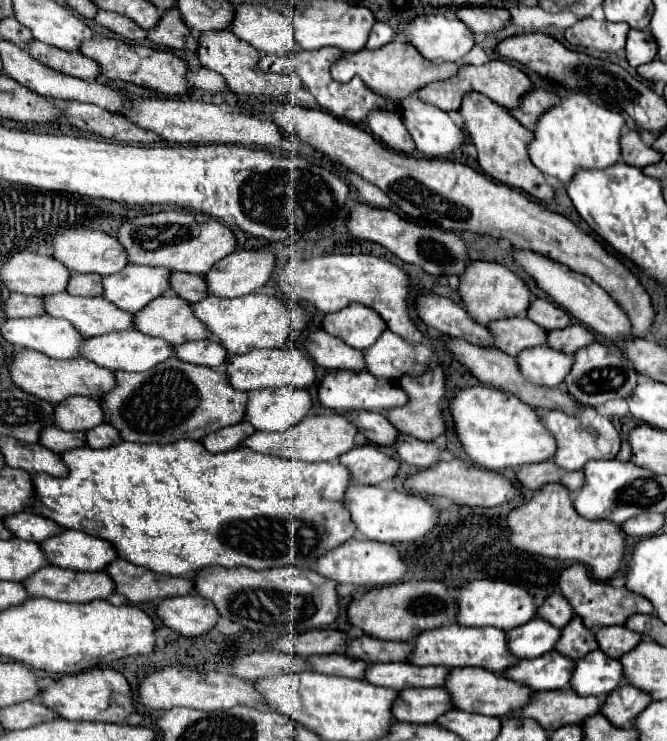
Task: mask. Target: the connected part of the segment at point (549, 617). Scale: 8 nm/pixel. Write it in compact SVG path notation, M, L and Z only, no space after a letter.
M554 593L550 595L544 605L538 609L538 615L546 621L550 621L554 627L562 629L564 625L568 625L568 621L574 617L572 613L572 605L568 605L568 601L564 601L564 595Z

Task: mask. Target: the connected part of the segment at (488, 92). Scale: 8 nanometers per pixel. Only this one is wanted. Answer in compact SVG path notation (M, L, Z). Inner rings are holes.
M492 59L484 65L460 65L458 73L444 79L444 81L438 81L438 83L428 83L424 85L422 89L416 91L416 95L426 101L426 103L432 103L436 107L440 107L442 111L456 111L460 107L460 101L462 101L462 95L466 91L478 91L482 95L486 95L488 99L492 99L494 103L502 105L502 107L508 107L512 109L516 105L516 101L530 89L530 79L524 71L520 71L518 67L514 65L508 65L506 61L502 59Z

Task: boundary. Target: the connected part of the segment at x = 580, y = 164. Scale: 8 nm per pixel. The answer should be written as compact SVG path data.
M568 91L566 97L558 99L558 103L552 105L546 113L542 113L540 119L536 121L532 131L532 141L528 143L528 155L542 173L552 175L562 183L568 183L578 169L606 169L620 161L618 141L622 135L622 127L624 127L624 119L620 113L594 103L584 91Z

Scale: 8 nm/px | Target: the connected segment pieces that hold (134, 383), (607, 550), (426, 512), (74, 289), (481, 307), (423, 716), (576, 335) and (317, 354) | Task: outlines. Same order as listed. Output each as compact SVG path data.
M174 357L174 359L168 359L168 361L160 363L160 365L156 365L148 373L118 373L116 371L114 375L116 375L118 385L116 385L116 389L112 389L110 393L106 393L106 395L100 397L100 405L104 409L104 421L110 423L110 425L114 425L120 431L120 435L122 435L124 441L132 441L132 443L174 443L174 441L180 441L180 439L196 439L196 441L202 441L208 433L214 433L214 431L218 431L222 427L228 427L228 425L236 425L236 423L240 423L244 419L244 405L248 403L248 393L246 391L232 389L230 381L228 381L228 375L222 373L222 369L200 367L200 365L184 363L184 361L180 361L180 359Z
M558 483L542 487L542 491L536 493L528 503L512 509L508 515L508 527L512 529L510 541L514 547L562 561L578 561L588 565L594 577L602 581L614 577L624 561L626 533L620 529L620 525L608 519L588 521L580 517L572 507L572 493Z
M350 485L344 495L344 503L352 513L352 521L358 527L358 533L372 541L382 543L414 543L426 537L438 525L438 509L420 495L406 491L390 491L382 487L368 485Z
M72 275L68 289L70 295L84 295L84 297L92 297L92 295L102 295L102 277L96 275Z
M490 261L470 263L464 275L460 277L458 293L466 305L466 311L472 315L472 319L480 321L482 325L488 325L498 319L526 315L528 305L532 301L532 291L524 279L520 279L516 273L512 273L504 265L490 263Z
M434 687L434 689L404 689L394 703L394 717L396 721L408 723L436 723L440 715L450 711L452 697L448 689Z
M580 323L570 325L566 329L548 331L548 345L552 349L558 349L558 351L564 351L564 353L576 353L578 349L582 349L582 347L594 343L594 341L596 341L594 333Z
M316 329L308 335L306 351L324 369L366 369L362 351L352 349L350 345L346 345L338 337L332 337L330 333L324 333L322 329Z

